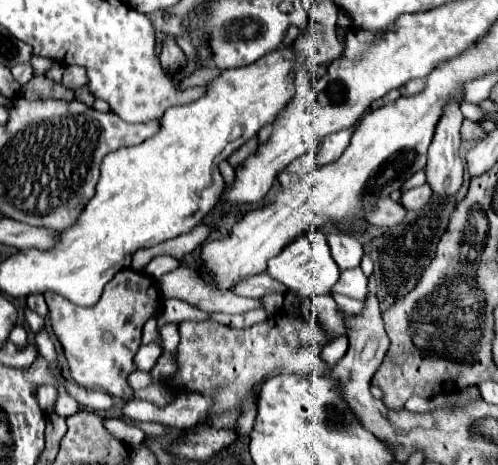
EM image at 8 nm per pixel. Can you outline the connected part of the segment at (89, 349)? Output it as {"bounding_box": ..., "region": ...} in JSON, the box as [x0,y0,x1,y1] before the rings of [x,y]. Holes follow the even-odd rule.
{"bounding_box":[44,268,160,400],"region":[[[128,268],[112,278],[112,284],[104,288],[102,298],[94,306],[76,306],[52,292],[44,294],[44,298],[50,308],[52,330],[64,348],[70,376],[84,388],[102,388],[114,398],[130,400],[132,388],[128,386],[126,378],[130,372],[134,372],[132,358],[140,348],[142,326],[156,314],[160,306],[158,284],[150,276]],[[104,332],[112,332],[114,340],[110,344],[104,344],[100,340]]]}

